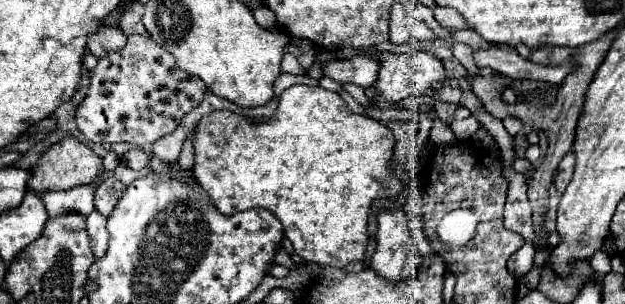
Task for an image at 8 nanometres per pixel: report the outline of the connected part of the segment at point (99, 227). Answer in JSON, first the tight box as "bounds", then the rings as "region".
{"bounds":[87,211,109,257],"region":[[[93,211],[87,217],[87,231],[89,231],[91,243],[93,243],[93,253],[97,257],[105,253],[105,247],[107,247],[107,241],[109,241],[109,233],[107,233],[105,225],[107,225],[107,217],[101,215],[99,211]]]}

